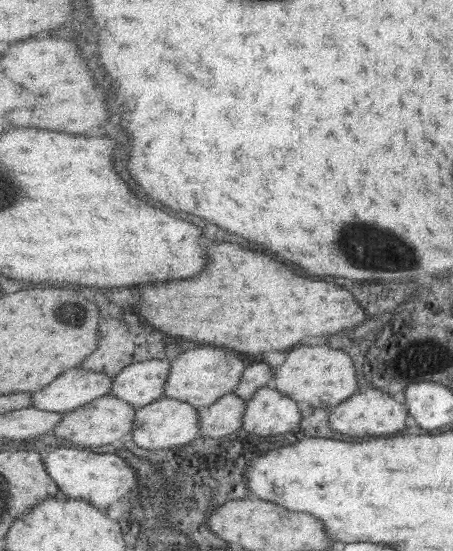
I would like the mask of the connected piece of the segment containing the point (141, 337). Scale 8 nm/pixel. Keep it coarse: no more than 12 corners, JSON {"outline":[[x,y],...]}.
{"outline":[[123,319],[99,325],[99,348],[80,367],[114,377],[162,357],[161,337]]}

